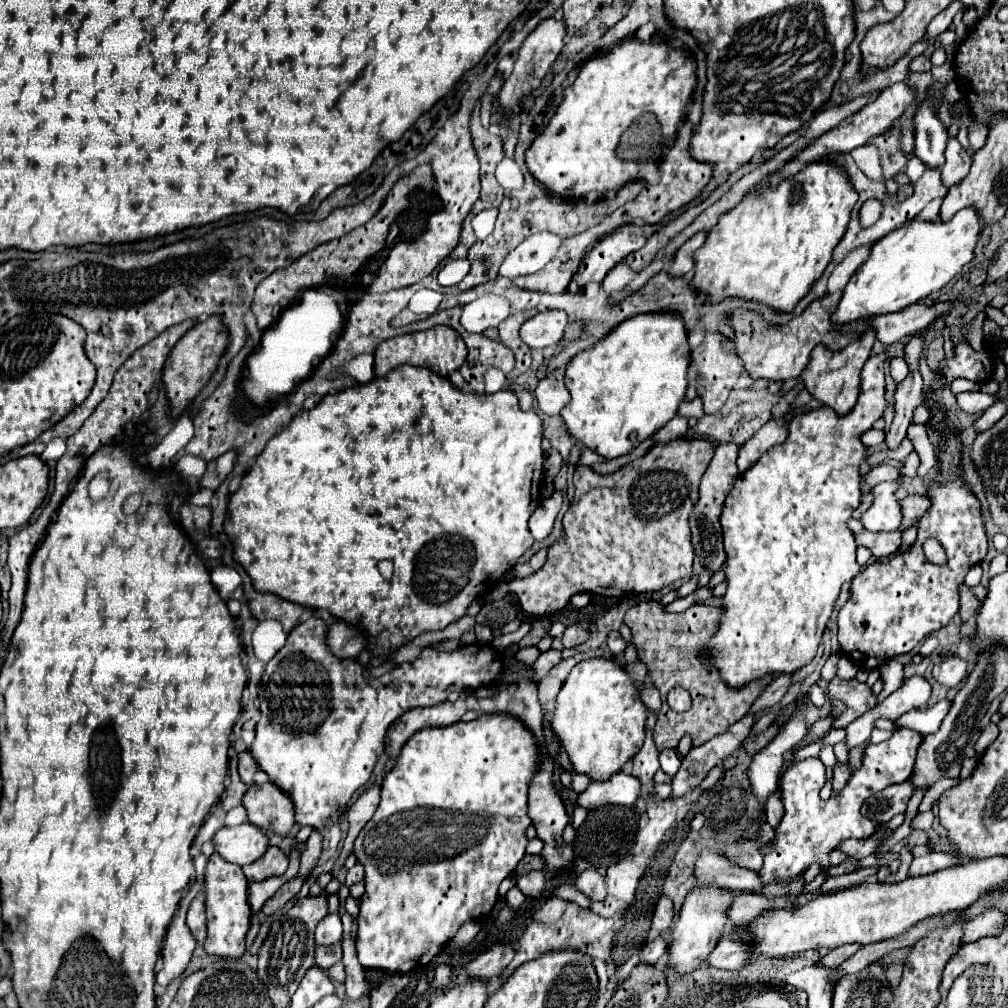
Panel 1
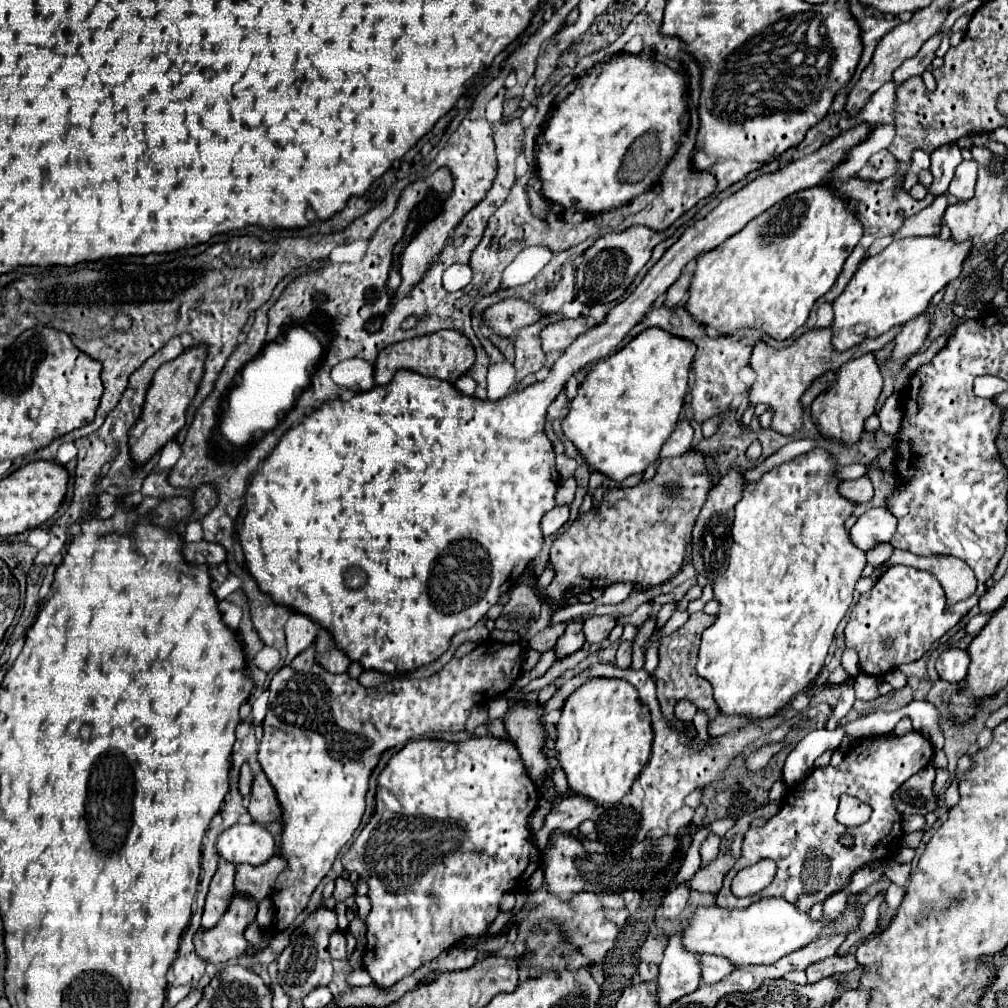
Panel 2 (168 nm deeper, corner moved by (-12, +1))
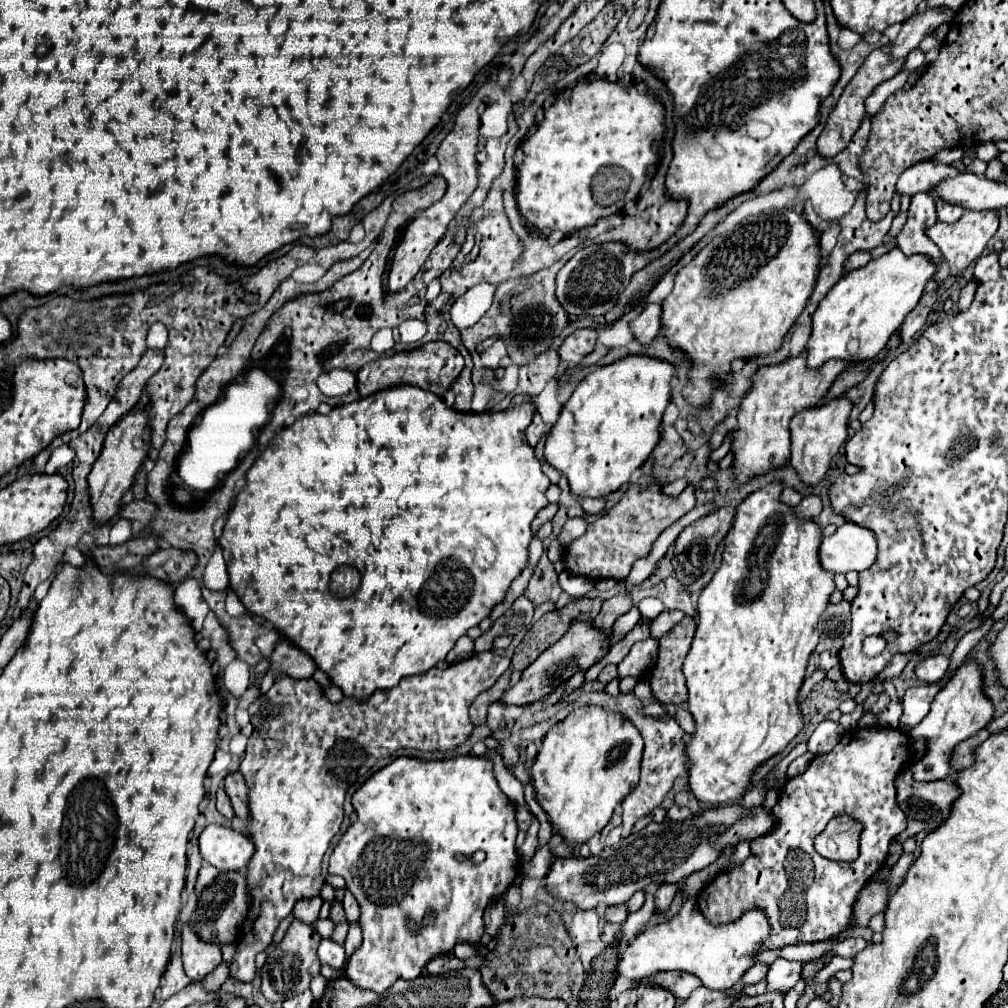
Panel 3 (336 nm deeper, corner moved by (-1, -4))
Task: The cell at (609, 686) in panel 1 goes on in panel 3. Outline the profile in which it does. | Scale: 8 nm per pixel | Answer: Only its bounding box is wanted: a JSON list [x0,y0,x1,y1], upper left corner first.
[531,705,643,845]

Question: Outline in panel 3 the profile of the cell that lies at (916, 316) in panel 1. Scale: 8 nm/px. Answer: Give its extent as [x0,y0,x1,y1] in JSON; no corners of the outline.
[733,353,839,483]

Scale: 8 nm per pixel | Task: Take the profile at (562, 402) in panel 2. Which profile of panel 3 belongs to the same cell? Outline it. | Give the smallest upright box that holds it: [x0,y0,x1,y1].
[527,413,551,447]

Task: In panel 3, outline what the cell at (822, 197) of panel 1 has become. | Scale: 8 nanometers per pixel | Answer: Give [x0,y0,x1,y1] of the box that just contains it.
[661,207,823,405]

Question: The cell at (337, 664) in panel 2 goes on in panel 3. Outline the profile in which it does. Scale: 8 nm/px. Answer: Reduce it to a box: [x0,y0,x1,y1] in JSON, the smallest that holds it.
[269,639,317,679]

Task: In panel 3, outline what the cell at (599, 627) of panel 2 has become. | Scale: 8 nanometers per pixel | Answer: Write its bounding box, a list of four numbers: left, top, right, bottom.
[591,593,633,629]

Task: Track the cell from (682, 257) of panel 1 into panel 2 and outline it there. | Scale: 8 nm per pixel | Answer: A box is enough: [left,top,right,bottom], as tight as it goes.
[664,264,692,308]

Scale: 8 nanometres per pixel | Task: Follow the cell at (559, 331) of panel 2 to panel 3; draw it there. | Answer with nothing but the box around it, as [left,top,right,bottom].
[559,329,597,365]

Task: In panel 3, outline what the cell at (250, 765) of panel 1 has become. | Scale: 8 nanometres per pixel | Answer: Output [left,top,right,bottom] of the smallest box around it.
[217,787,235,819]

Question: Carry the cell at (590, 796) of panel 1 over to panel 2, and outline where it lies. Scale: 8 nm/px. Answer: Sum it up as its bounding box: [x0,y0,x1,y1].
[533,796,596,850]

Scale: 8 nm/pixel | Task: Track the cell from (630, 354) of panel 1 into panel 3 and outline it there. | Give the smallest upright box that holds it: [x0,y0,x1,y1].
[545,355,675,497]

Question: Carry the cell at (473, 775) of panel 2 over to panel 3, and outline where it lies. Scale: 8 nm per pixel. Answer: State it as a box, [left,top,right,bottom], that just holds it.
[329,755,519,993]

